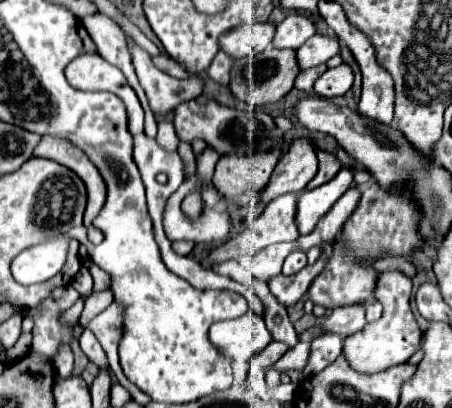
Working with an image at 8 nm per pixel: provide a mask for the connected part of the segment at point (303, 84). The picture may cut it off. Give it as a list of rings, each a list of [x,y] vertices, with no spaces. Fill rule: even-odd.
[[[325,64],[315,66],[315,68],[309,68],[309,70],[303,70],[303,72],[295,78],[295,88],[301,90],[301,92],[311,92],[315,80],[317,80],[325,70],[327,70]]]

